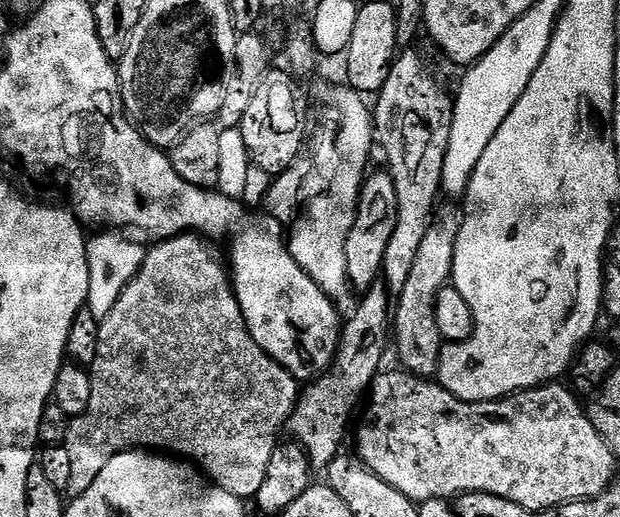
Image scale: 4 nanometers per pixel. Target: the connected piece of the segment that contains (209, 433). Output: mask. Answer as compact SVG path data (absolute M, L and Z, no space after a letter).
M183 233L181 237L168 237L151 244L146 249L146 258L138 268L138 274L130 280L128 287L116 299L116 307L108 316L100 321L100 348L96 351L94 364L89 366L90 382L92 383L92 399L88 399L88 411L84 415L73 418L70 430L65 439L65 447L72 461L72 479L68 479L65 492L71 498L84 495L88 487L92 487L92 479L104 471L108 459L121 453L131 451L165 451L170 455L177 455L193 463L213 484L224 491L243 499L257 498L260 486L264 483L264 475L268 472L268 462L272 459L272 451L280 443L278 432L283 432L284 426L294 413L300 396L299 382L280 363L276 363L252 339L248 327L244 323L244 315L240 311L240 303L234 297L234 287L230 279L227 266L218 258L211 242L201 235Z

